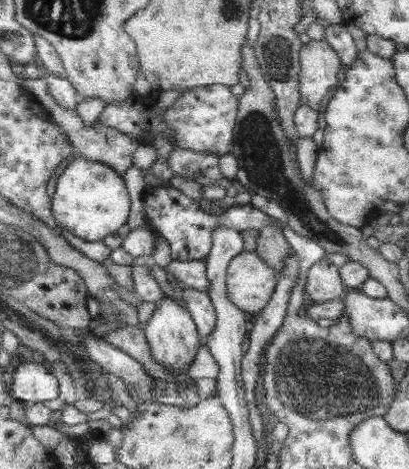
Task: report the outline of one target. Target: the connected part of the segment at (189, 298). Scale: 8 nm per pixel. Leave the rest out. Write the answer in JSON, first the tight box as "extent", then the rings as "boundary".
{"extent":[181,287,217,339],"boundary":[[[185,287],[181,292],[181,299],[188,307],[192,318],[195,319],[199,333],[207,339],[217,325],[216,308],[207,292]]]}

